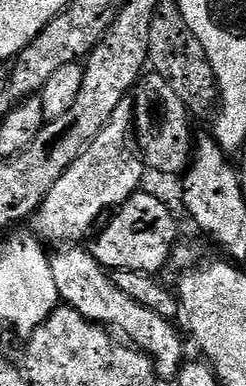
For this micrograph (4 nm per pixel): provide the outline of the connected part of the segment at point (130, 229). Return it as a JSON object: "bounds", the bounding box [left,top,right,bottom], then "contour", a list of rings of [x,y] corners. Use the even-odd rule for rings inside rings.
{"bounds":[90,192,178,275],"contour":[[[144,192],[133,193],[131,199],[107,218],[108,226],[91,238],[90,252],[106,271],[138,271],[156,275],[163,265],[169,264],[172,250],[178,244],[176,217],[162,198]]]}

